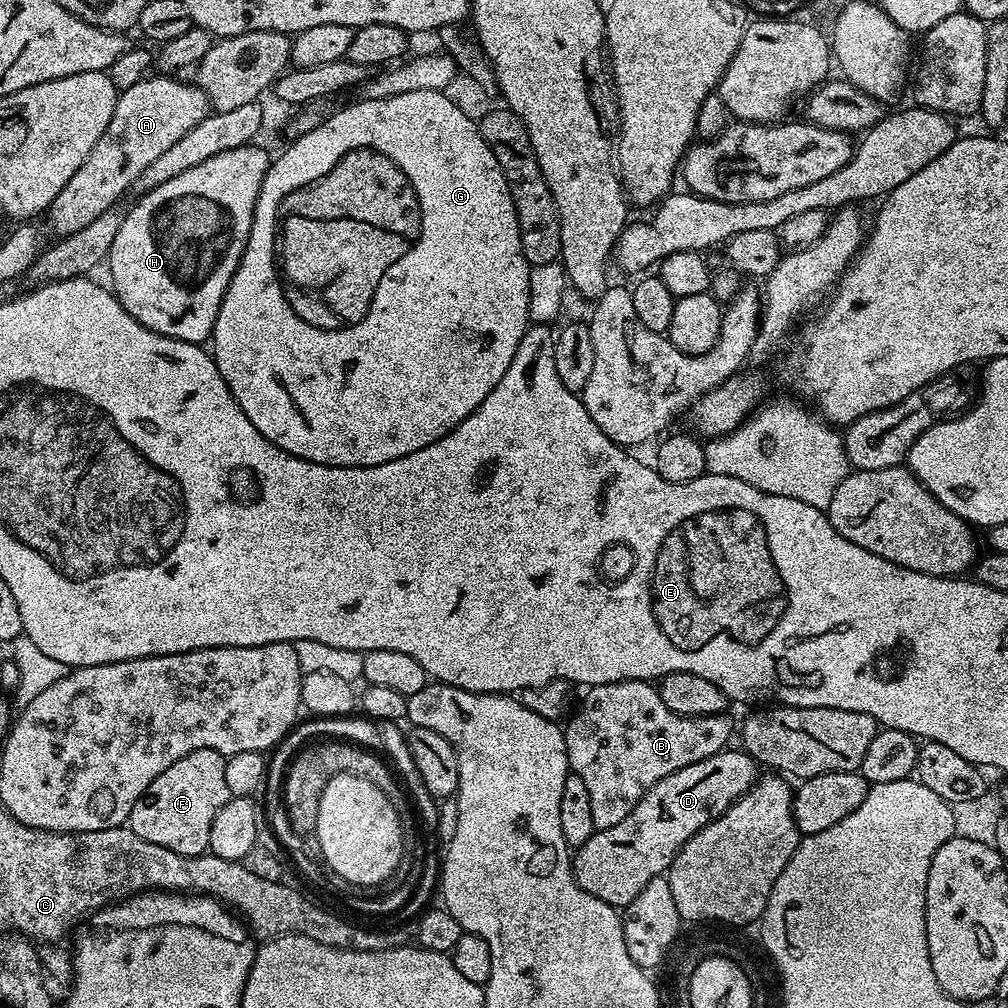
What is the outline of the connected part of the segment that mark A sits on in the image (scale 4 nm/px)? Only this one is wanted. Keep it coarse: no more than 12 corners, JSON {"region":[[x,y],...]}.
{"region":[[152,74],[46,213],[57,237],[116,208],[209,115],[203,90]]}

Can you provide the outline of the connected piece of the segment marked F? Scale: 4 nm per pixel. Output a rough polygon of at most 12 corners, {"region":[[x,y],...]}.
{"region":[[178,758],[134,802],[127,827],[174,854],[205,855],[232,799],[225,759]]}

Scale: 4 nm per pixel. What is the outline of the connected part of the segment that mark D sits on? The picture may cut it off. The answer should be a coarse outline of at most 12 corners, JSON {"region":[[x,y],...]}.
{"region":[[725,750],[666,774],[572,856],[617,910],[752,787]]}

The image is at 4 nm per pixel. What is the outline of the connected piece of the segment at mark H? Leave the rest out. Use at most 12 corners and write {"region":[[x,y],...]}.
{"region":[[214,154],[139,197],[110,246],[130,318],[203,345],[270,155]]}

